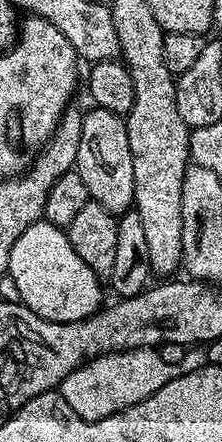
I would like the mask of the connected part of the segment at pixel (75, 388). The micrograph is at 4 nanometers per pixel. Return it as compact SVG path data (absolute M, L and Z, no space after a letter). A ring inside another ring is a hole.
M139 347L129 351L108 351L105 355L94 355L90 359L83 360L79 366L73 368L68 376L58 384L58 393L78 413L78 417L85 419L87 423L97 423L99 419L110 417L119 411L125 411L127 407L138 405L148 399L162 385L166 385L172 379L175 379L178 371L172 368L172 363L161 352L154 347Z

